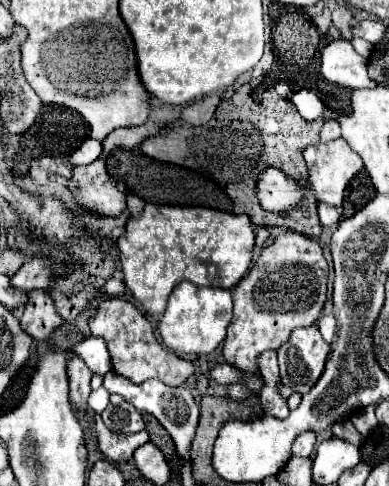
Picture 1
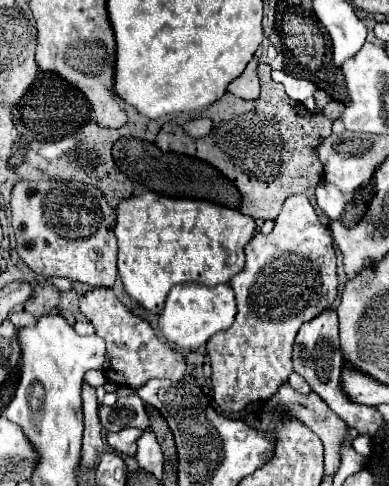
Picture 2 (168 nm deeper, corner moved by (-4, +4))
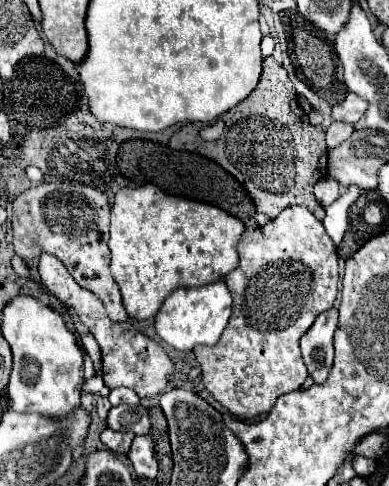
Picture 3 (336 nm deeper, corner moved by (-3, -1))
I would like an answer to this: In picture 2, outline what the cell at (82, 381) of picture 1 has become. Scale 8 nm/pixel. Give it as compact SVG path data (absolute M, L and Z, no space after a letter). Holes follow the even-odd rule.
M84 384L82 390L84 400L84 444L82 444L82 460L80 468L88 470L96 464L98 456L104 452L104 440L102 440L102 426L98 418L98 400L96 390L88 384Z

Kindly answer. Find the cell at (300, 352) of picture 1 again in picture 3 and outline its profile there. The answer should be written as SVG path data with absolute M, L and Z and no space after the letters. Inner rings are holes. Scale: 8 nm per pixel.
M337 309L323 311L315 323L301 337L301 353L309 377L319 385L323 383L333 365L333 333L337 329Z

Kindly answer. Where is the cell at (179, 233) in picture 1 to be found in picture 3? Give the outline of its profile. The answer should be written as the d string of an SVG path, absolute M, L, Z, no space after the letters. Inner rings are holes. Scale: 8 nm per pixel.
M153 184L121 189L111 209L111 275L121 287L129 317L149 319L177 287L223 281L239 265L237 243L245 225L223 209L163 193Z

